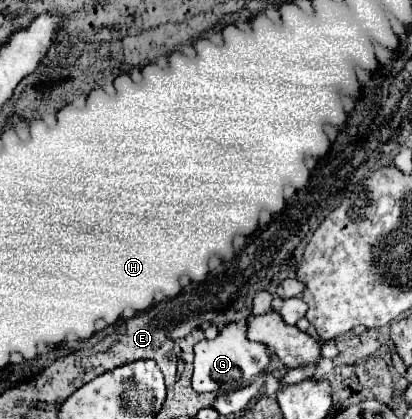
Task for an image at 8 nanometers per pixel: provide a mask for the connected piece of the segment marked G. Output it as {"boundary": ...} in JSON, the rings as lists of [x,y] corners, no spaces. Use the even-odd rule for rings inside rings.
{"boundary":[[[230,323],[226,325],[214,341],[200,341],[194,345],[194,375],[192,375],[192,387],[198,393],[216,391],[216,393],[230,393],[240,387],[246,387],[250,379],[264,373],[264,369],[270,363],[270,351],[264,343],[248,341],[246,337],[246,325]]]}

